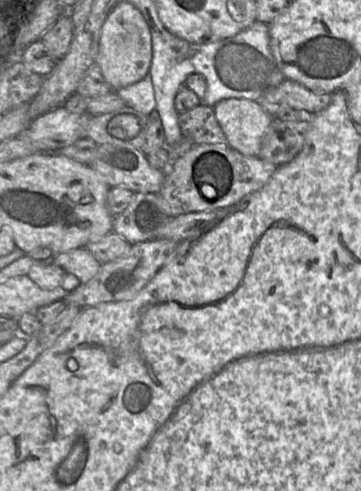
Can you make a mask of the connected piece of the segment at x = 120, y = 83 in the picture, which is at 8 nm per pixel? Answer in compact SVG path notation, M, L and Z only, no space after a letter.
M119 1L107 15L101 28L99 48L95 63L113 91L142 80L148 73L152 60L151 31L142 13L131 3Z

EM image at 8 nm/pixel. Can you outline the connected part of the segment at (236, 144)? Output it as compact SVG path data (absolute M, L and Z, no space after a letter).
M229 98L213 107L229 146L245 156L258 156L274 116L255 100Z

